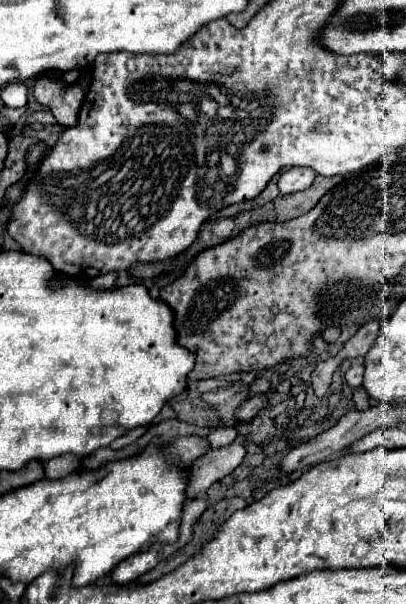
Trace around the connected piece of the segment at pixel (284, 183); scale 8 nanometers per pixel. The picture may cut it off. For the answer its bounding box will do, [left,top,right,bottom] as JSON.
[279,167,317,195]

